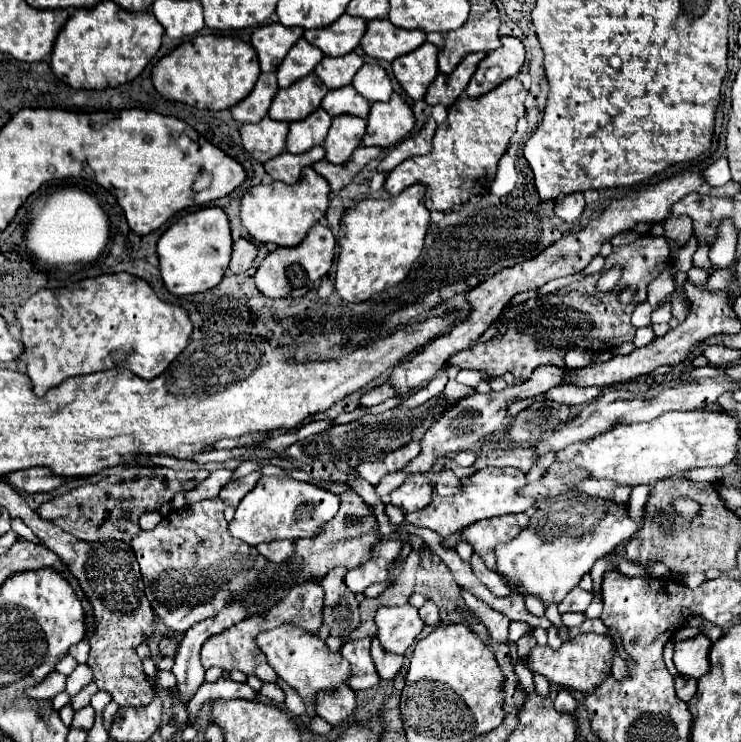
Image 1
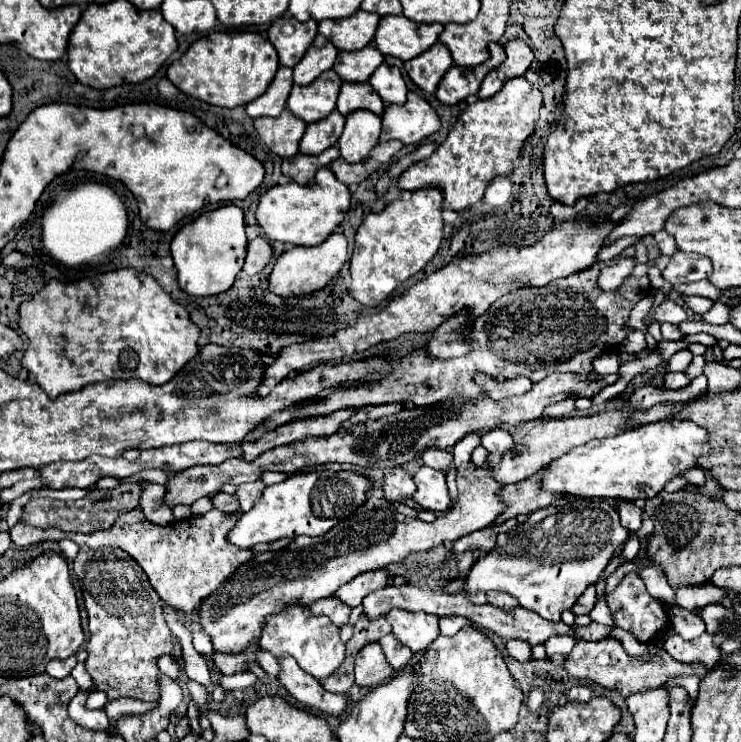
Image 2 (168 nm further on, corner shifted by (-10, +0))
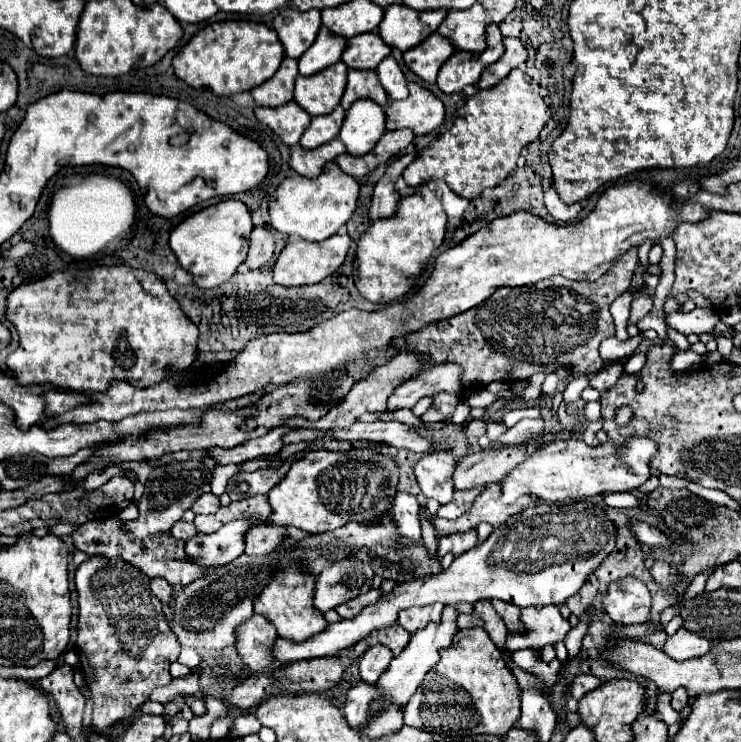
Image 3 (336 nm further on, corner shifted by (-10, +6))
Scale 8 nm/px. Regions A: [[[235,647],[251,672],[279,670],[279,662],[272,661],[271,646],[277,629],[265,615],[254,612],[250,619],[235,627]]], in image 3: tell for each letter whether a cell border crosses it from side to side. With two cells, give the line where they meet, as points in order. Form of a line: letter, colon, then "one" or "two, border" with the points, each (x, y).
A: one

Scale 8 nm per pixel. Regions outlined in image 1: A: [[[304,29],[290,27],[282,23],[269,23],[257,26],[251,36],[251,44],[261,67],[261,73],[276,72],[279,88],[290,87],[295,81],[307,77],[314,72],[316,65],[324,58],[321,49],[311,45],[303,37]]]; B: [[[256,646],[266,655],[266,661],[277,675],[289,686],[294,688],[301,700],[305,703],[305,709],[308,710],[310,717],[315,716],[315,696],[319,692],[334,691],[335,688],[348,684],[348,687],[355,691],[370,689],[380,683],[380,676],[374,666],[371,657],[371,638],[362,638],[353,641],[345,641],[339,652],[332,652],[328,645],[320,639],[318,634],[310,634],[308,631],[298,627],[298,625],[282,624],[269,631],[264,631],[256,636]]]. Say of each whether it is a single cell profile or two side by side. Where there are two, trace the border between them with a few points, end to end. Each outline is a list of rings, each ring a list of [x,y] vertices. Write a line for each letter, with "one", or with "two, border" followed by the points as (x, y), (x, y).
A: two, border (302, 36), (287, 51), (276, 71)
B: two, border (339, 652), (349, 664), (350, 675), (347, 678), (347, 683)

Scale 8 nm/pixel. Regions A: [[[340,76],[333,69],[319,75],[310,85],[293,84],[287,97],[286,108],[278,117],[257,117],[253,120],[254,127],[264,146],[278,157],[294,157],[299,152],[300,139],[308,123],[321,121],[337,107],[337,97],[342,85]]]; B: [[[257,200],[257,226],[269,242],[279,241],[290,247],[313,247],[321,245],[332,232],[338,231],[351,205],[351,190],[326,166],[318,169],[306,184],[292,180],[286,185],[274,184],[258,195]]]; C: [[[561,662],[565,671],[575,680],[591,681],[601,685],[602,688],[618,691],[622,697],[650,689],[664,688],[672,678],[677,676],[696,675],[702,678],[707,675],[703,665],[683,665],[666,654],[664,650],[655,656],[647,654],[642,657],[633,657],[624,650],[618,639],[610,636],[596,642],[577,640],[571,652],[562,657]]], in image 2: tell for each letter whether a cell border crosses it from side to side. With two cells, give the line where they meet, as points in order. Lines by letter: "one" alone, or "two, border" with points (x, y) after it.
A: two, border (286, 108), (296, 116), (306, 124)
B: one
C: one

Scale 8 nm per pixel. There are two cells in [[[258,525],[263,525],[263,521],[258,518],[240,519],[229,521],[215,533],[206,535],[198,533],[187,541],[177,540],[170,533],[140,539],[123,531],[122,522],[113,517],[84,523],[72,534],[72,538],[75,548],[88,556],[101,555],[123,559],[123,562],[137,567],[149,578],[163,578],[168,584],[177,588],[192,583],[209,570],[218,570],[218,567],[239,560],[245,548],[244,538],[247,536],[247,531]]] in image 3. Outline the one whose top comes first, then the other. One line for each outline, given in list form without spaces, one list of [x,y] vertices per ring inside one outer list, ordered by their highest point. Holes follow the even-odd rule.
[[[115,517],[88,521],[79,526],[79,529],[72,534],[72,538],[74,539],[75,548],[88,556],[101,555],[123,559],[123,562],[137,567],[149,578],[163,578],[175,588],[192,583],[192,581],[208,572],[199,569],[195,564],[191,564],[186,560],[184,540],[177,540],[170,533],[144,539],[135,538],[134,535],[123,531],[122,522]]]
[[[258,518],[240,519],[229,521],[215,533],[198,533],[185,541],[186,560],[207,571],[235,563],[244,551],[247,531],[258,525],[263,525]]]

